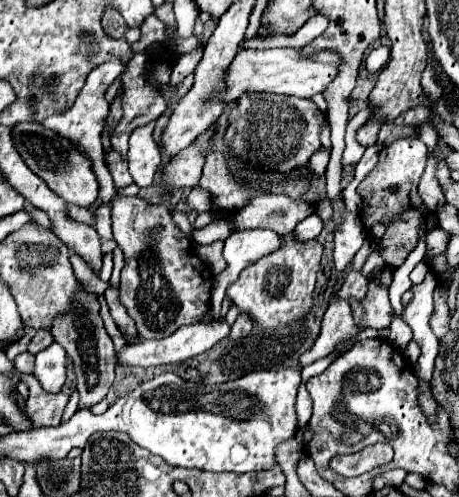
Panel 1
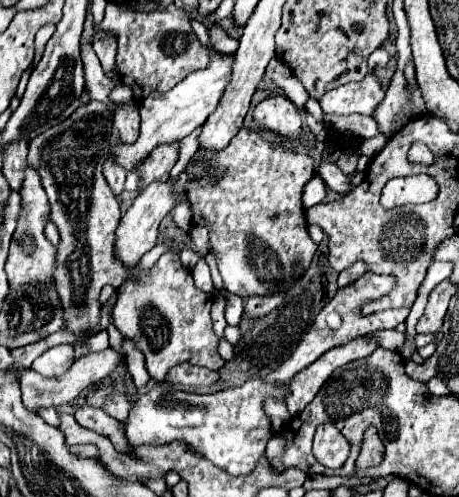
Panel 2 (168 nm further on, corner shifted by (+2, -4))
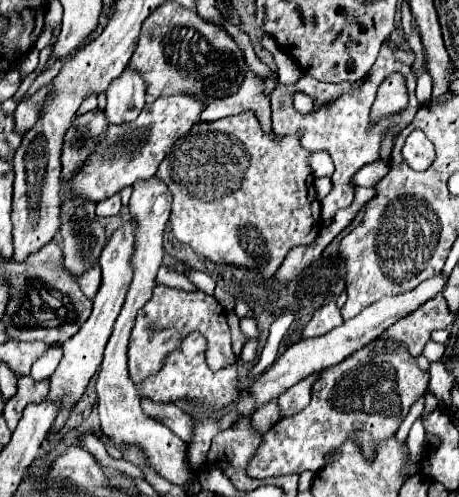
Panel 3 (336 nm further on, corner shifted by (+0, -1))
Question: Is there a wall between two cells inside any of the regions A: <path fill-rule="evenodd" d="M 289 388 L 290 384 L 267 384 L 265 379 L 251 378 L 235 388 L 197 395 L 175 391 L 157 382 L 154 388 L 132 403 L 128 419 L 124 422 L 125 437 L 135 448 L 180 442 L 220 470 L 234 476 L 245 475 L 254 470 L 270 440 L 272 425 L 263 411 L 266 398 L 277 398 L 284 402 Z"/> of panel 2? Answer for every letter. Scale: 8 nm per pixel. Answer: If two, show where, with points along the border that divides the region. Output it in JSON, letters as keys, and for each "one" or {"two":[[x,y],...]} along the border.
{"A":"one"}

